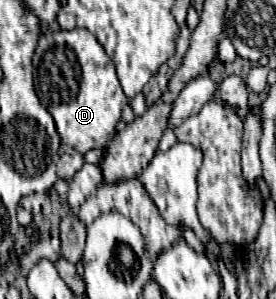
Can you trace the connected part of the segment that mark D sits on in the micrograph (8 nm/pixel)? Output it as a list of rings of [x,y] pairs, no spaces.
[[[87,29],[43,33],[33,55],[33,77],[37,97],[53,115],[57,133],[65,145],[71,145],[81,155],[85,155],[89,149],[103,149],[107,145],[107,141],[115,133],[115,125],[121,121],[121,109],[127,103],[127,97],[119,85],[113,61],[107,57],[99,41]]]

